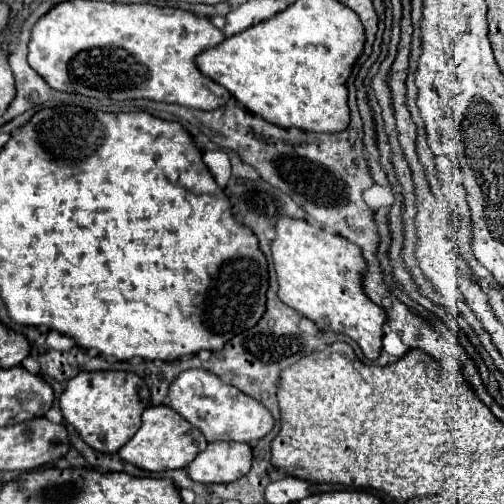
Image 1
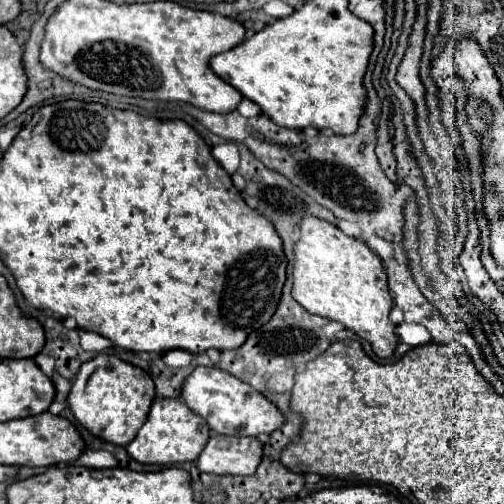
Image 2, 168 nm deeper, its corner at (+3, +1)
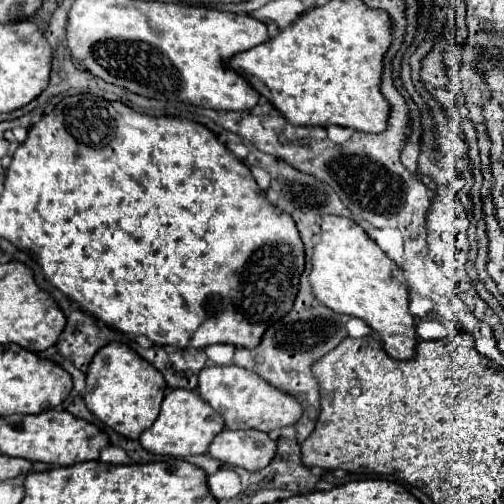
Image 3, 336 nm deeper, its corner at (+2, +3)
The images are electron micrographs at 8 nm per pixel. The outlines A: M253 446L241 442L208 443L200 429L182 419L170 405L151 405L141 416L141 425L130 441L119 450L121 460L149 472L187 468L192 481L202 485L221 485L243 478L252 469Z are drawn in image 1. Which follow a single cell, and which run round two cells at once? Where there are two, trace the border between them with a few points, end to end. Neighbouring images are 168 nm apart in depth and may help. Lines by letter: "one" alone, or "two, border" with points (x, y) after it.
A: two, border (209, 443), (197, 455), (187, 467)

